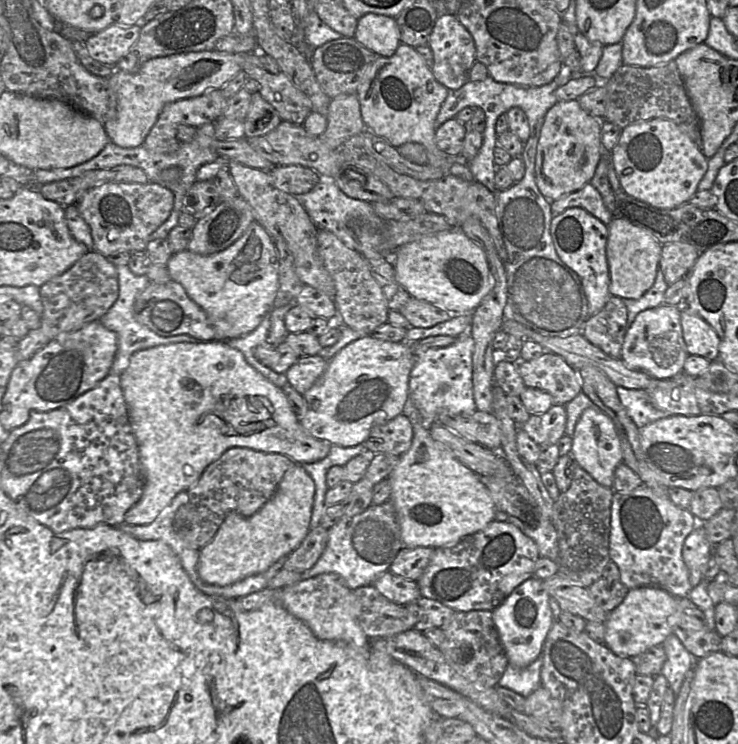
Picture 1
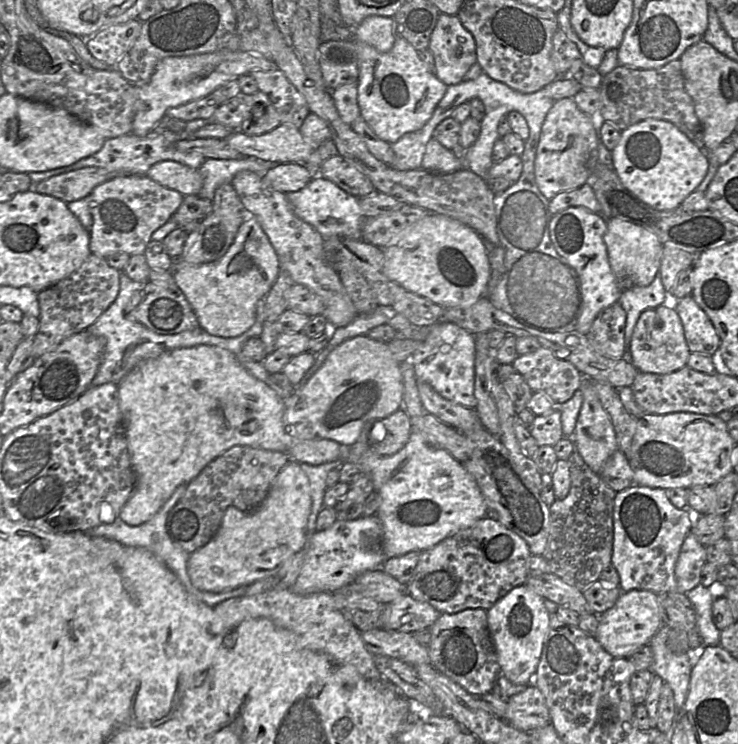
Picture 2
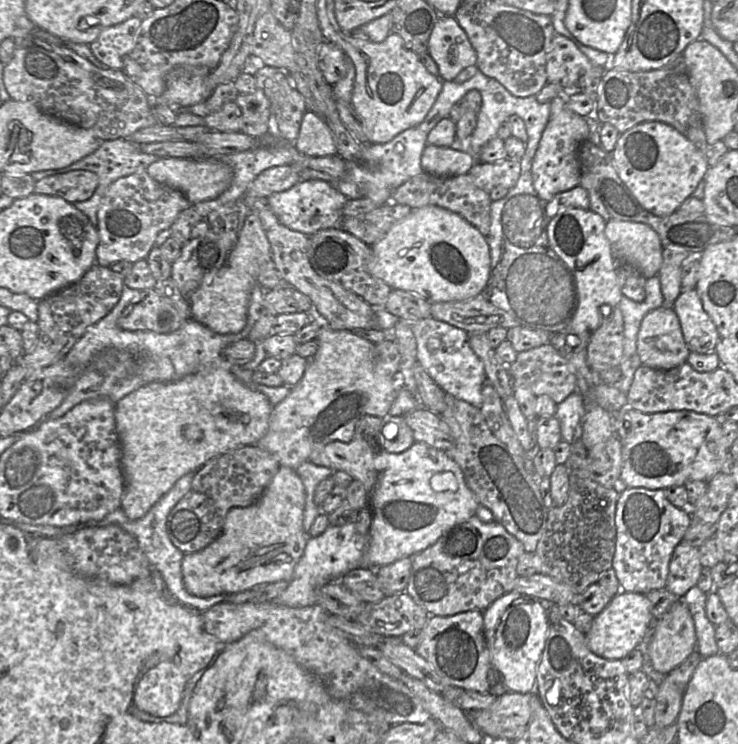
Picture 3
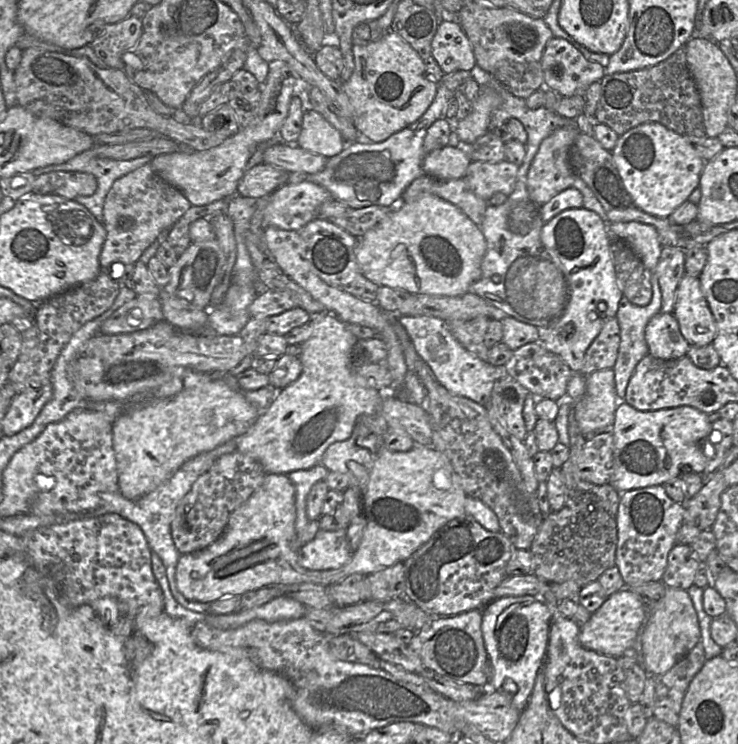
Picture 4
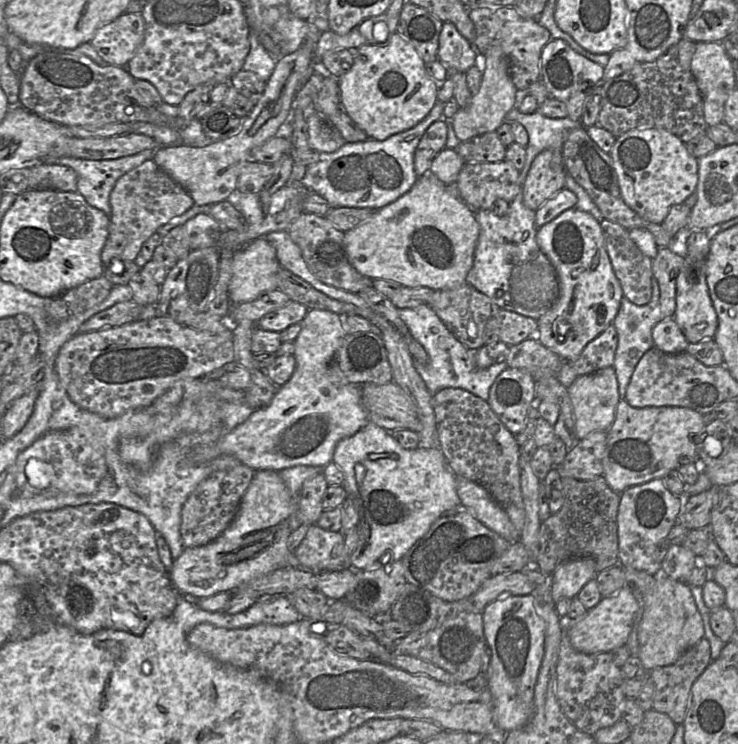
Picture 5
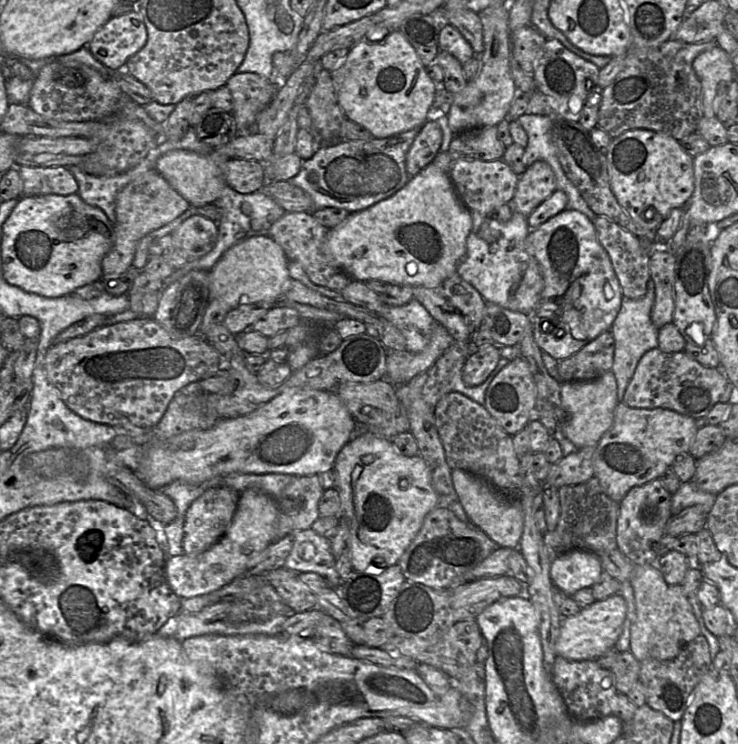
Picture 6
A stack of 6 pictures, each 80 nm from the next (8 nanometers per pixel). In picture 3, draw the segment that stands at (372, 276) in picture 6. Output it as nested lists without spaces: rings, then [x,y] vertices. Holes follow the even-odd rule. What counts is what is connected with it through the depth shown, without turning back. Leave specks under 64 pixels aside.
[[[438,206],[413,209],[371,248],[371,275],[394,290],[409,291],[430,303],[473,298],[482,293],[490,277],[487,238],[462,216]]]

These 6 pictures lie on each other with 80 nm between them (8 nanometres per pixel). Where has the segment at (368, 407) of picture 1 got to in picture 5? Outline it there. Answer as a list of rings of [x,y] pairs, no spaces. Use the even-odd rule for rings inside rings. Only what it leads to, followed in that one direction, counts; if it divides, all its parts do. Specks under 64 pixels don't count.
[[[308,310],[301,322],[300,333],[294,341],[293,356],[296,360],[296,368],[290,380],[278,389],[269,404],[253,411],[244,422],[227,432],[214,444],[202,447],[201,449],[214,451],[213,457],[206,461],[221,455],[230,455],[255,471],[277,472],[299,465],[325,467],[332,462],[337,443],[355,435],[368,423],[367,412],[362,403],[363,385],[336,385],[329,379],[330,361],[347,337],[343,321],[343,316],[331,311]]]

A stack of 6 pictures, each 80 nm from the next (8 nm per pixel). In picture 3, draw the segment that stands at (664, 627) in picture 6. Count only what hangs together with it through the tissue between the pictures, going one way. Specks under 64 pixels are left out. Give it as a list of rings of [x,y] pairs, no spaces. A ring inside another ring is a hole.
[[[680,597],[670,609],[658,619],[653,619],[639,649],[645,659],[645,646],[648,645],[648,655],[655,670],[662,674],[671,672],[680,665],[697,648],[697,639],[693,617],[687,603]]]

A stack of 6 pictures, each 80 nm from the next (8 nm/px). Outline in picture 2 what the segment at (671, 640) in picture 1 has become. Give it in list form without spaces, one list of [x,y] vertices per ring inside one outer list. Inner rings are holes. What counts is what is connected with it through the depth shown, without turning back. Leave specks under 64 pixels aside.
[[[662,625],[651,639],[654,660],[649,669],[660,676],[664,683],[673,691],[677,710],[684,706],[690,682],[692,668],[697,663],[703,647],[689,649],[685,653],[674,653],[667,646],[667,639],[671,628]]]

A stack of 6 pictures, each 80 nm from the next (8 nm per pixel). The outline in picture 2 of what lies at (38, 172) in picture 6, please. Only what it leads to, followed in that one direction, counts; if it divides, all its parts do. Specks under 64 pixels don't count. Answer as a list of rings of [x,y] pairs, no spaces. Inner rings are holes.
[[[85,167],[78,170],[62,173],[46,180],[43,180],[34,185],[33,189],[41,194],[53,196],[66,203],[87,197],[90,193],[100,184],[109,181],[118,175],[134,175],[134,174],[120,174],[112,173],[104,168],[98,167]]]

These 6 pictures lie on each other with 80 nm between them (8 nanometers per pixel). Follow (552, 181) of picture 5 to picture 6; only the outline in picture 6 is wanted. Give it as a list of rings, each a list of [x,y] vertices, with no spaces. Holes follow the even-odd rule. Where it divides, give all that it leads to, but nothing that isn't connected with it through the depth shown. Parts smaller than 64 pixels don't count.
[[[535,161],[520,175],[511,204],[515,211],[529,216],[557,190],[557,181],[550,165]]]

